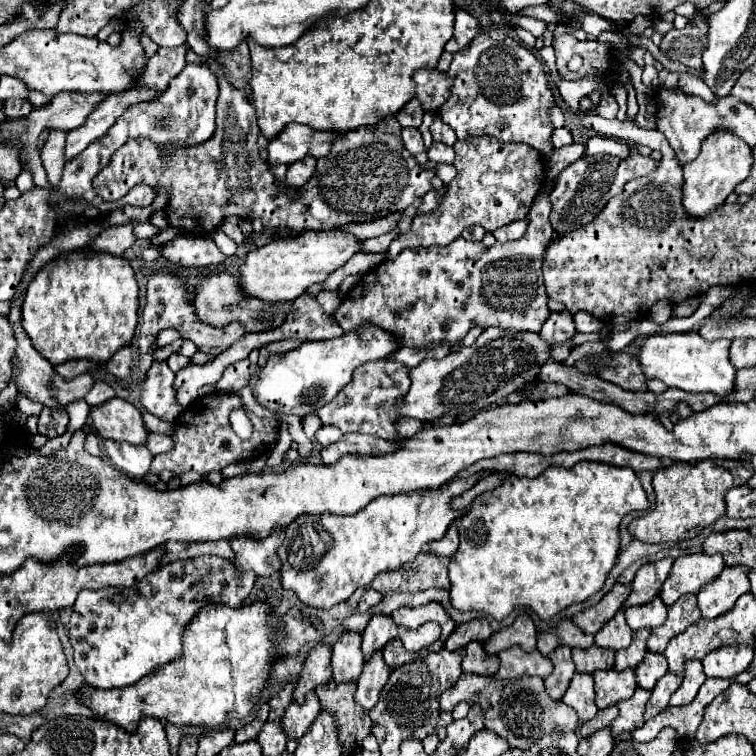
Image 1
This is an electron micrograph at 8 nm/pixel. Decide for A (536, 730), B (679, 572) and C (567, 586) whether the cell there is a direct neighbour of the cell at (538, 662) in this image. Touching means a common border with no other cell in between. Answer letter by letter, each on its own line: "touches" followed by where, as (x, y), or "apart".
A: touches (519, 676)
B: apart
C: apart

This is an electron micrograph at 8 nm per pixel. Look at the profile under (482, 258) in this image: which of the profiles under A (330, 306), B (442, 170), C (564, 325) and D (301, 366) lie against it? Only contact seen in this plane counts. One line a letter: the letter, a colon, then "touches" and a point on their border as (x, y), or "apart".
A: touches (338, 305)
B: apart
C: touches (544, 322)
D: touches (381, 328)

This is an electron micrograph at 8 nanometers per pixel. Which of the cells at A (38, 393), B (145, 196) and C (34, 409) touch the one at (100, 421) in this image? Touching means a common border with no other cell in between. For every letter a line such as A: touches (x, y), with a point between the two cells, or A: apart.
A: apart
B: apart
C: apart

